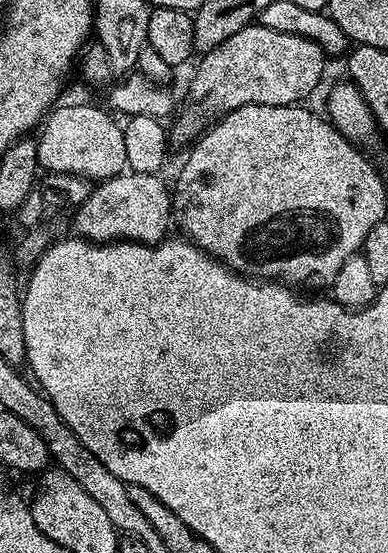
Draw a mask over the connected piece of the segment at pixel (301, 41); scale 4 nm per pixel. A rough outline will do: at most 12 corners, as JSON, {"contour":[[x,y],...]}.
{"contour":[[253,23],[199,59],[170,125],[191,142],[324,77],[310,39]]}

